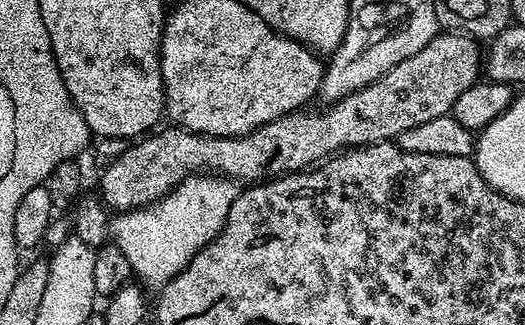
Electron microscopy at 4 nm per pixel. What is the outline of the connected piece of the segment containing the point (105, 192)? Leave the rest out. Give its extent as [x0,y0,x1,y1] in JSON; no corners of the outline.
[97,30,480,213]

